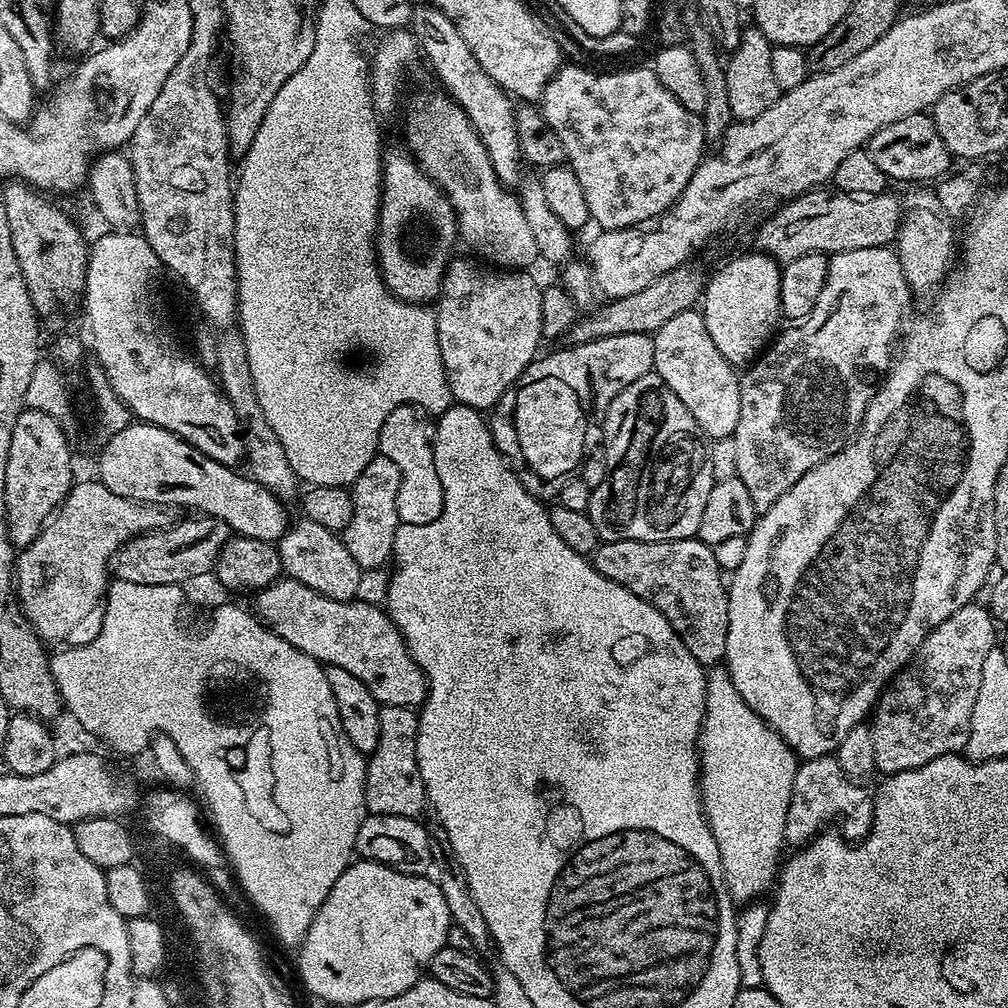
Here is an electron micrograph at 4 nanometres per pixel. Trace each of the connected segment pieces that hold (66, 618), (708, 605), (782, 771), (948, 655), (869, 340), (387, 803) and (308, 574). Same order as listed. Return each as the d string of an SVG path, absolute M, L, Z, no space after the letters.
M99 479L84 480L73 483L72 489L56 509L48 523L25 548L19 549L16 558L16 578L14 592L36 635L49 645L64 640L88 615L96 603L101 603L110 583L110 565L116 551L135 536L143 532L154 532L158 528L167 528L170 517L159 504L139 504L136 500L122 498L122 494L114 494Z
M698 538L658 542L606 540L590 559L598 574L618 582L630 594L638 594L638 598L663 614L698 663L716 666L724 660L730 626L728 590L725 573L709 545Z
M716 666L707 673L706 706L704 721L700 727L700 801L704 804L704 816L718 842L718 854L722 858L724 881L728 893L737 905L744 906L760 898L773 887L782 864L780 851L786 848L786 810L790 806L790 794L794 786L798 757L792 748L765 722L738 694L734 682L723 667Z
M973 602L954 610L946 622L942 622L924 639L912 660L892 683L881 692L875 708L870 713L870 727L874 734L874 762L876 772L891 774L902 770L914 770L934 762L934 758L963 753L970 738L970 714L974 714L974 698L978 698L978 686L982 683L982 665L986 654L997 647L997 621L983 603Z
M891 247L833 252L828 256L828 273L826 274L825 285L822 286L822 294L818 294L818 302L814 302L814 310L808 315L806 326L788 326L784 333L781 331L765 347L762 355L755 363L743 369L740 376L742 410L738 414L738 426L734 437L734 443L736 443L736 468L734 468L734 472L735 475L740 477L741 482L746 486L746 490L750 490L750 498L755 502L757 509L763 510L770 507L774 502L778 502L778 498L782 498L782 494L786 494L786 490L790 490L790 486L794 486L794 482L798 482L798 478L802 478L802 474L806 474L811 468L821 464L826 457L841 452L859 432L866 406L872 400L872 395L876 392L882 377L887 373L894 359L894 345L901 335L900 323L904 320L904 311L907 310L908 304L910 305L908 283L902 274L902 266L898 262L895 251Z
M381 707L378 714L378 746L367 757L364 770L364 806L371 815L416 818L426 808L426 793L416 753L419 725L417 709Z
M307 518L293 523L288 533L278 542L280 550L280 566L283 575L289 580L302 582L302 586L310 586L310 590L318 590L326 598L335 600L357 599L360 588L362 569L353 555L347 550L343 539L337 533L326 530L326 526L318 526L318 522Z

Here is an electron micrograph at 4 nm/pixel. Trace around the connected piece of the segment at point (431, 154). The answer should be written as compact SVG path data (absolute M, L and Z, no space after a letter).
M424 88L421 92L414 93L404 108L404 136L408 139L406 148L412 159L448 197L452 209L456 211L459 239L476 248L477 257L485 256L480 258L489 265L499 266L504 270L528 270L532 263L540 260L538 245L534 243L534 234L526 223L526 214L519 199L500 183L498 174L494 174L494 166L490 166L490 154L486 146L482 146L470 118L459 102L443 90L435 92L432 88Z

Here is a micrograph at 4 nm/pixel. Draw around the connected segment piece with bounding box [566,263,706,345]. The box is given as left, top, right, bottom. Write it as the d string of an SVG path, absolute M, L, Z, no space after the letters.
M691 263L680 264L672 272L662 274L662 278L654 278L654 282L638 290L638 294L626 294L626 298L608 300L589 316L581 315L569 329L567 343L585 344L598 338L610 338L614 334L655 334L662 326L666 326L666 322L670 322L670 318L674 318L674 314L693 311L704 295L706 276L692 267Z

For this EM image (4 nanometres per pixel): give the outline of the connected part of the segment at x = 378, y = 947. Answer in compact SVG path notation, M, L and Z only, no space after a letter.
M357 859L334 882L330 894L326 894L326 902L314 914L310 930L298 945L300 980L328 1004L358 1006L367 1000L394 998L425 979L434 954L448 943L452 923L450 909L435 879L402 874L373 860Z

